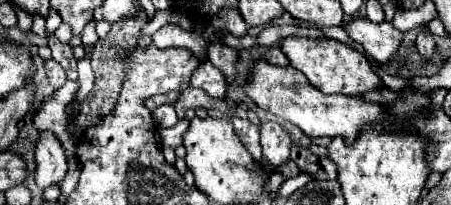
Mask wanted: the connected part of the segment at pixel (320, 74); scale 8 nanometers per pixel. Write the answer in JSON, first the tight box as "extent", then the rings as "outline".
{"extent":[279,37,381,95],"outline":[[[283,37],[279,39],[281,51],[287,55],[289,65],[299,69],[311,85],[321,89],[323,93],[343,93],[343,95],[355,95],[355,93],[369,93],[377,87],[381,87],[381,79],[373,73],[367,57],[359,51],[355,51],[351,45],[345,45],[335,39],[317,39],[317,37]]]}

